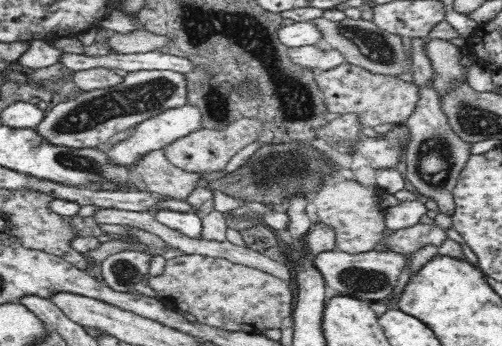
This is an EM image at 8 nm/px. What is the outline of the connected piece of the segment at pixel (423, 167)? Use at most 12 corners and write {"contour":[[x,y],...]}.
{"contour":[[411,38],[419,98],[405,119],[408,181],[439,211],[472,144],[450,126],[424,45]]}

